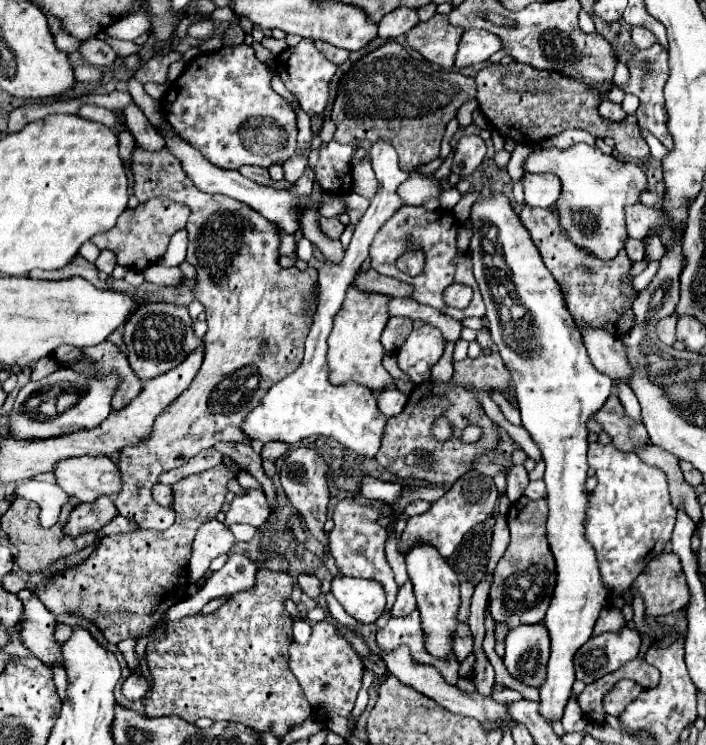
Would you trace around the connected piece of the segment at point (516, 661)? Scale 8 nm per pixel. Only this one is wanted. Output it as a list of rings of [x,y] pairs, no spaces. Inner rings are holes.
[[[526,624],[520,628],[514,628],[506,636],[506,654],[504,654],[504,666],[506,670],[522,680],[526,686],[540,688],[546,680],[546,664],[548,664],[550,648],[548,648],[548,632],[544,632],[542,624]],[[532,652],[538,652],[538,670],[536,674],[528,674],[522,670],[522,664],[530,658]]]

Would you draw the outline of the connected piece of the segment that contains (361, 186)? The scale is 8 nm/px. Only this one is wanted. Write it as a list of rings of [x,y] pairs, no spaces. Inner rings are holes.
[[[364,156],[364,158],[354,166],[352,176],[354,176],[352,190],[354,190],[356,194],[360,194],[360,196],[364,196],[364,198],[368,198],[368,200],[370,200],[370,198],[376,194],[378,184],[376,184],[374,170],[372,170],[372,166],[370,166],[368,156]]]

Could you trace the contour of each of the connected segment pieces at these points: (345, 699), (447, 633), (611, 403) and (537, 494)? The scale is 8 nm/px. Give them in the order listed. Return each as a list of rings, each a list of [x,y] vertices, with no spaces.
[[[322,620],[314,624],[308,644],[296,644],[296,642],[290,644],[288,668],[296,676],[312,710],[324,714],[316,716],[316,720],[326,722],[332,716],[348,716],[352,712],[356,694],[362,688],[364,662],[330,622]]]
[[[420,544],[412,548],[412,552],[406,556],[406,564],[408,564],[408,576],[414,584],[414,596],[418,602],[424,646],[434,658],[446,660],[454,652],[452,634],[458,628],[458,608],[460,608],[458,576],[448,566],[448,562],[436,552],[436,548],[430,548],[430,544]]]
[[[616,394],[606,400],[604,408],[594,416],[594,420],[602,424],[602,428],[612,436],[612,444],[622,452],[634,452],[646,444],[652,444],[648,440],[648,432],[644,432],[644,426],[626,416]]]
[[[538,480],[538,482],[530,482],[524,490],[522,490],[524,496],[530,496],[532,500],[534,498],[544,498],[546,496],[546,488],[544,488],[544,482]]]

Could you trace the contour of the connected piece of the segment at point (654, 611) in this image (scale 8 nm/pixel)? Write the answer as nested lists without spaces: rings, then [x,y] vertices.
[[[662,552],[652,558],[636,578],[632,590],[642,594],[646,616],[666,616],[690,602],[690,590],[676,554]]]

